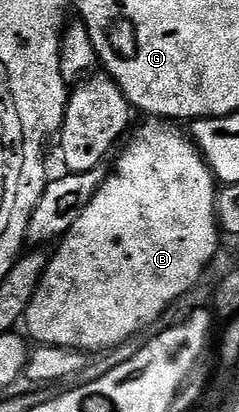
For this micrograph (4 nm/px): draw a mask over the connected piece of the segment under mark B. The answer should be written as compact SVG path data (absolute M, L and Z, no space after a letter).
M148 118L143 122L145 124L136 133L133 131L127 137L127 140L129 139L128 145L126 145L126 140L123 145L123 148L125 147L124 153L116 160L116 169L113 167L109 171L108 177L104 179L98 190L98 194L94 194L94 198L90 198L86 210L82 210L82 214L78 214L74 226L70 226L70 230L65 232L59 243L55 245L55 248L57 247L56 253L54 251L51 253L48 268L44 271L42 282L38 286L26 313L26 325L28 324L29 332L27 335L33 341L36 339L37 345L49 344L59 348L74 348L85 354L93 354L92 352L100 352L103 348L112 348L115 344L130 339L135 332L140 332L147 324L154 323L179 296L186 295L199 282L200 275L207 270L208 263L215 258L216 251L220 248L222 229L220 221L216 219L218 181L212 175L212 170L204 161L200 151L193 144L191 135L186 134L185 129L184 132L180 129L183 127L163 118Z

